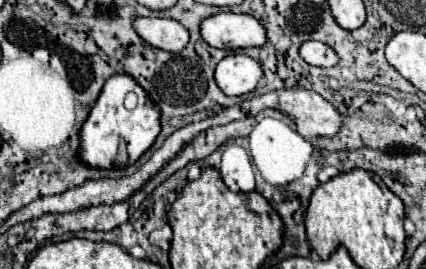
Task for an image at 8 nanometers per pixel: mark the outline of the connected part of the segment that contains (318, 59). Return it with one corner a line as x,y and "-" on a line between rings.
309,40
301,46
301,56
307,64
311,66
323,66
323,68
329,68
329,66
335,66
339,62
339,56
335,54
335,50
323,42
315,42
315,40

